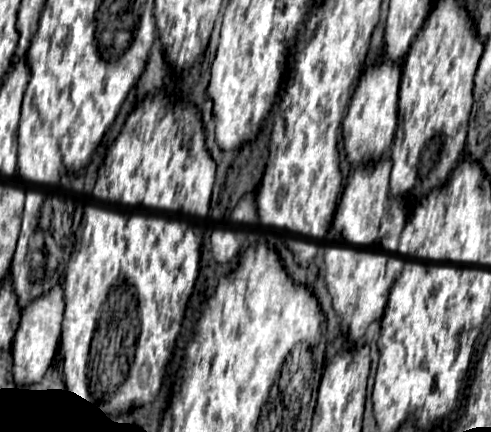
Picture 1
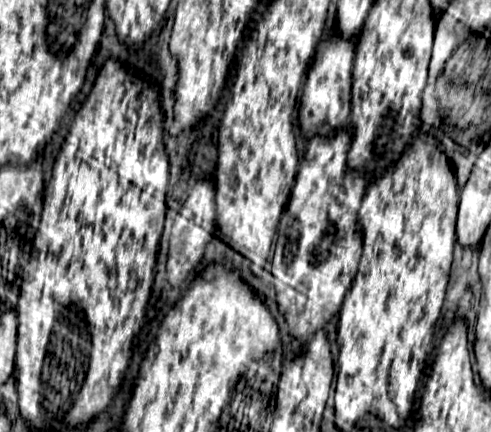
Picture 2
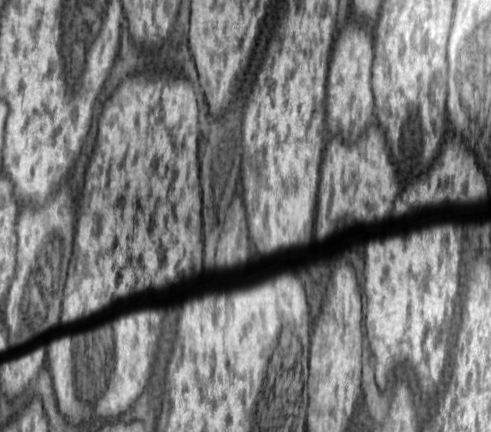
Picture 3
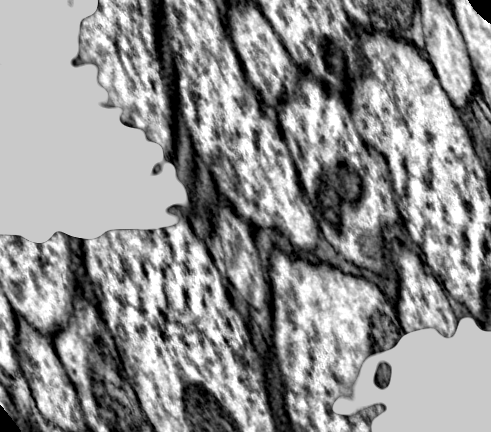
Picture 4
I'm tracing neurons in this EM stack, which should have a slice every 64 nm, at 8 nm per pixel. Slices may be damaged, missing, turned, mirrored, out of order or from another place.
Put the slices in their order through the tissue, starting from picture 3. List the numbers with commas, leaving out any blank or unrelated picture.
3, 4, 2, 1

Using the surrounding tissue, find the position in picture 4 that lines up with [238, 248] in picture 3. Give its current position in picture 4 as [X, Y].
[234, 232]

